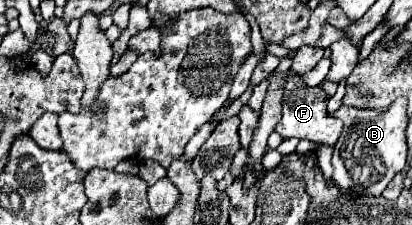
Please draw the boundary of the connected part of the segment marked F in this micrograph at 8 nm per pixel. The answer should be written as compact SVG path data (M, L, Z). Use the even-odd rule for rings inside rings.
M289 74L283 84L283 110L275 128L283 138L307 138L321 144L335 144L341 134L341 120L327 112L327 94L321 86L307 86L301 74Z

